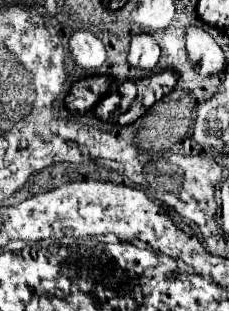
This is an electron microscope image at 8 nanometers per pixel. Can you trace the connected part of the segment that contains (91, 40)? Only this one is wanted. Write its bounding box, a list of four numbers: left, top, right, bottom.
[69,31,105,69]

